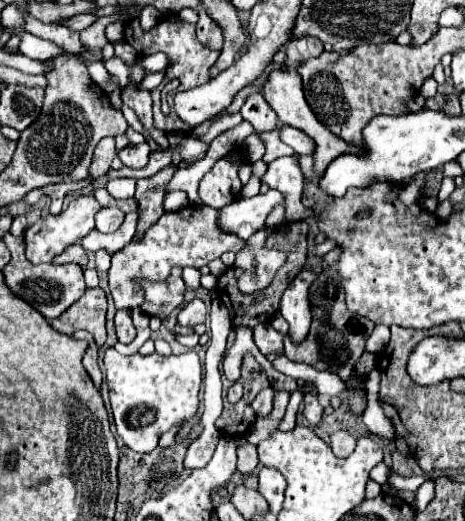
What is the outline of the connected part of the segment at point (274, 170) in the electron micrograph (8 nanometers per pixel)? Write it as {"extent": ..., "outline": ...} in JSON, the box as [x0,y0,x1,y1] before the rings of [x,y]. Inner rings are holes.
{"extent":[261,156,309,222],"outline":[[[295,156],[277,158],[267,166],[265,176],[261,176],[261,184],[267,184],[273,190],[279,190],[285,196],[287,222],[305,220],[309,216],[309,210],[301,204],[301,192],[303,192],[303,174],[295,160]]]}

